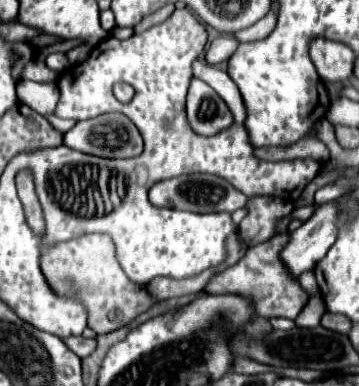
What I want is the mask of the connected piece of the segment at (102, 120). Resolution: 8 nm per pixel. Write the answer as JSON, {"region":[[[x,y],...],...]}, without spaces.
{"region":[[[106,113],[100,115],[96,119],[88,119],[88,121],[78,121],[66,135],[64,135],[64,145],[88,155],[96,155],[96,157],[106,157],[106,159],[130,159],[130,157],[138,157],[144,149],[142,137],[136,129],[136,125],[124,117],[122,113]]]}

